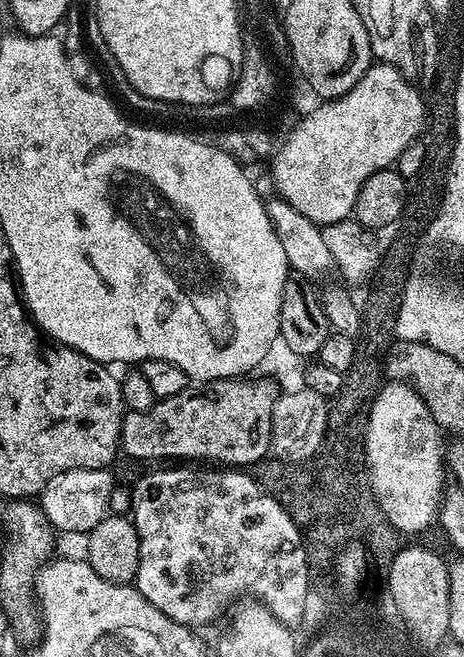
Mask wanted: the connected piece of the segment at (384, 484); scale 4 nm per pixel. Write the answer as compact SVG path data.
M388 382L381 387L380 393L374 398L372 409L368 415L368 425L364 428L364 439L369 449L368 457L371 459L372 480L375 485L376 496L379 497L378 503L379 505L383 505L381 512L388 513L388 524L394 526L402 534L408 534L408 532L424 532L431 524L435 525L437 523L442 491L446 486L446 470L442 461L442 443L440 444L440 436L442 437L440 425L434 422L430 410L426 410L426 402L422 402L422 398L418 398L418 394L410 385Z

